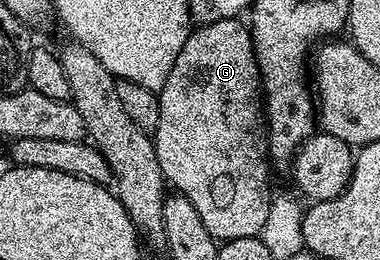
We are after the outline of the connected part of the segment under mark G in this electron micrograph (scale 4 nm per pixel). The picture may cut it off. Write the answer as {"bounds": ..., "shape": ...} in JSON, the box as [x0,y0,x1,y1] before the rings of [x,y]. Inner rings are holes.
{"bounds":[153,18,273,241],"shape":[[[239,18],[198,25],[187,35],[177,62],[173,62],[173,70],[169,70],[169,78],[165,78],[165,86],[157,95],[161,122],[157,122],[153,139],[163,180],[170,187],[172,184],[178,195],[193,202],[197,214],[201,214],[201,222],[205,222],[205,230],[216,241],[258,236],[269,215],[273,189],[261,77],[250,27]]]}

